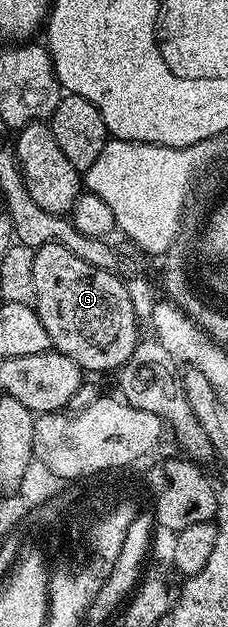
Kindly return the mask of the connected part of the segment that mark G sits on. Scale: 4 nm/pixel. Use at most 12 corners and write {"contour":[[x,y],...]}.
{"contour":[[65,245],[35,249],[52,348],[118,372],[141,342],[127,283]]}

